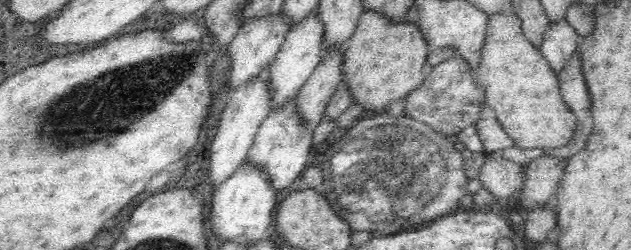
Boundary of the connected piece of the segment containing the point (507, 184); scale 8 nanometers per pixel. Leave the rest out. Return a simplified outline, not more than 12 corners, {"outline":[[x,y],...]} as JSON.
{"outline":[[487,158],[478,179],[495,199],[524,185],[525,166]]}

